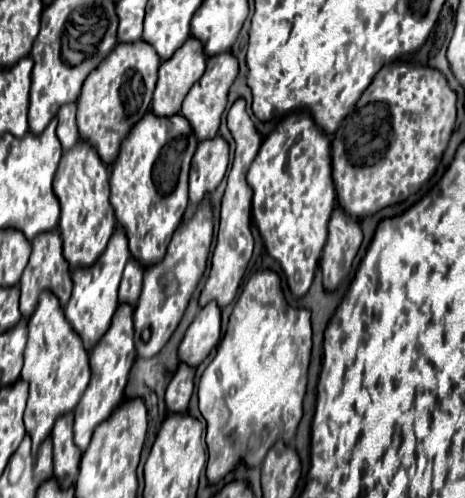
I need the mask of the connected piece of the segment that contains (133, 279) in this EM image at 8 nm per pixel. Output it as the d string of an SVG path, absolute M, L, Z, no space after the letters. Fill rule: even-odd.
M134 258L128 260L128 266L124 268L124 276L120 282L120 302L126 302L130 306L136 306L138 296L142 288L142 266Z

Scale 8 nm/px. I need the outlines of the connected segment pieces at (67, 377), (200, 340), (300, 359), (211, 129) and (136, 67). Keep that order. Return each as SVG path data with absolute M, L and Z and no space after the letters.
M44 290L44 294L40 294L38 308L28 320L28 344L24 350L22 378L30 384L24 424L26 432L32 438L32 452L36 454L40 442L50 434L54 420L60 414L74 410L90 382L88 352L84 350L80 338L76 338L76 332L66 320L58 298L50 290Z
M208 302L208 306L200 308L194 322L188 326L184 334L184 340L178 348L180 360L190 366L198 366L218 344L220 334L222 334L220 308L216 306L216 302Z
M274 270L252 274L234 304L216 356L198 382L200 412L208 424L208 482L218 482L240 460L246 460L248 466L262 464L268 448L282 432L284 414L298 420L297 430L302 418L310 348L310 310L286 304Z
M230 52L228 54L216 54L216 58L208 58L202 78L186 94L180 112L192 124L194 134L198 136L198 140L206 140L206 138L214 138L216 136L218 126L220 126L220 116L222 116L222 112L226 108L226 102L228 102L228 90L230 90L234 78L236 78L236 74L238 74L236 58Z
M120 42L116 48L100 62L96 70L88 74L78 96L78 130L80 138L90 142L106 164L112 164L118 156L120 142L128 130L150 110L152 92L156 86L156 72L160 66L160 56L148 42Z

